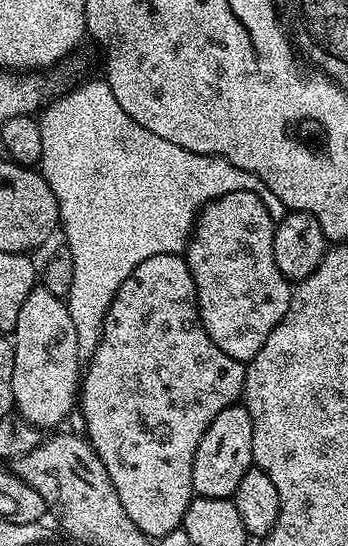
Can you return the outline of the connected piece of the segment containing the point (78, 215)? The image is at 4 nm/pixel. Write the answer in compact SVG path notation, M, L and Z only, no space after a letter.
M105 79L90 80L87 84L79 83L68 92L63 92L61 96L50 101L45 108L41 109L38 125L40 126L40 138L42 139L42 158L40 161L40 171L48 182L52 194L56 194L58 203L58 219L61 231L66 231L65 247L70 249L72 254L72 290L64 298L66 309L72 318L72 326L76 326L76 346L78 347L79 357L88 358L96 350L100 340L102 326L108 306L112 306L112 298L116 290L148 258L156 254L168 254L176 256L185 253L186 246L190 242L190 235L194 233L194 222L198 219L199 212L208 202L220 198L224 194L232 194L240 190L255 191L256 184L250 178L238 178L238 171L228 162L219 156L209 156L208 154L196 154L192 150L184 150L184 146L176 146L176 142L164 142L164 138L156 138L152 130L144 130L144 126L137 124L124 110L120 110L120 102L116 102L116 97L112 95L112 90L106 85Z

